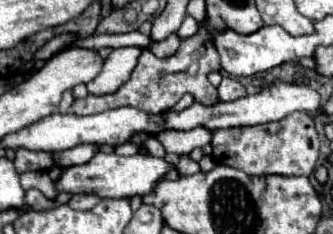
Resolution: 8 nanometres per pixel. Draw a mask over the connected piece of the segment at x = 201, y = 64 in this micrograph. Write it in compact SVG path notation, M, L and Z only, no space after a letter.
M198 31L198 35L184 39L178 53L174 53L172 57L158 59L148 49L142 51L142 55L138 57L138 65L134 67L130 79L116 93L112 93L112 95L89 94L84 99L75 99L71 109L76 115L94 115L94 113L102 113L108 109L130 105L130 107L138 107L142 111L160 113L160 111L174 107L184 93L194 95L194 99L198 103L216 103L216 99L218 99L216 87L210 85L206 75L210 71L218 71L218 69L220 69L220 57L218 57L214 45L210 43L210 33Z

